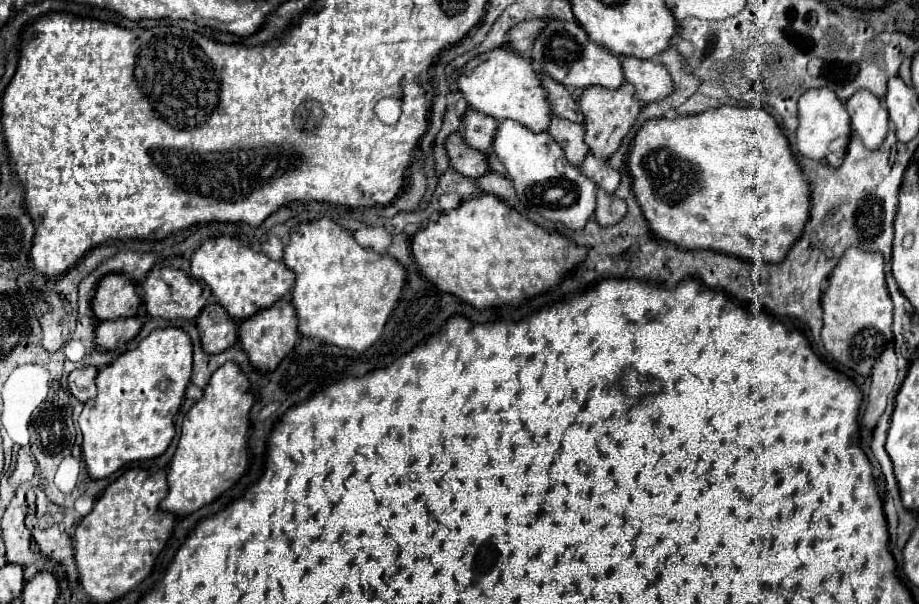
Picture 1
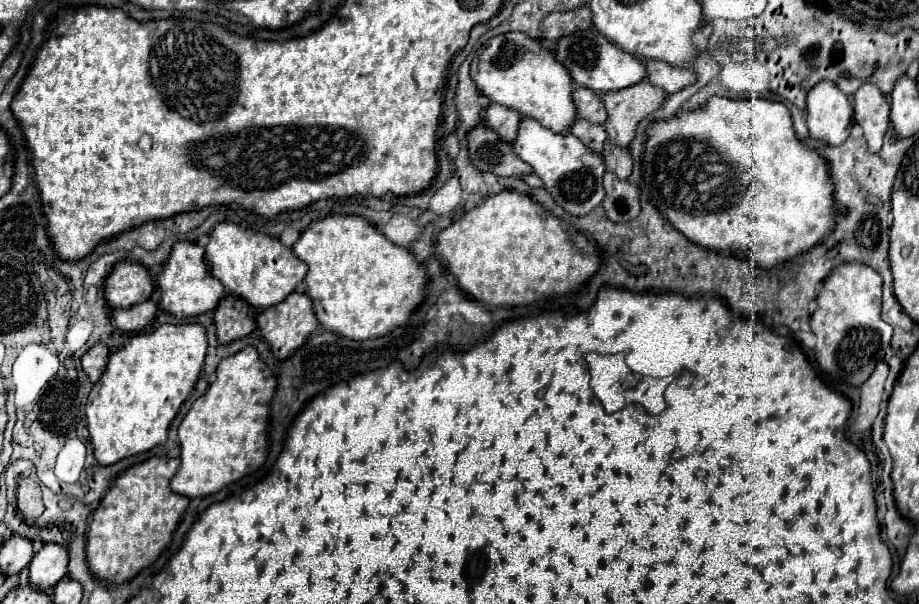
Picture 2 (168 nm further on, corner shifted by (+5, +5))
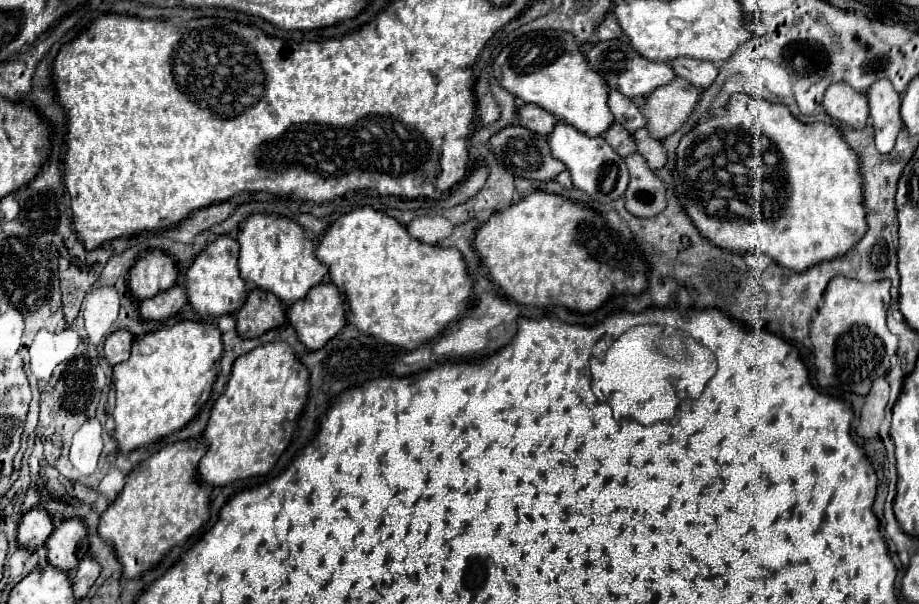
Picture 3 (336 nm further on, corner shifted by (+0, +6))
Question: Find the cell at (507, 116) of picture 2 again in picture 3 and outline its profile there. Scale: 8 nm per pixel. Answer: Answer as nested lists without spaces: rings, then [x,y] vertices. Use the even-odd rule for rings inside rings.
[[[524,104],[518,110],[518,124],[524,126],[524,128],[530,128],[536,134],[548,136],[548,134],[552,134],[552,130],[558,124],[558,120],[556,120],[556,116],[552,116],[550,112],[546,112],[540,106]]]

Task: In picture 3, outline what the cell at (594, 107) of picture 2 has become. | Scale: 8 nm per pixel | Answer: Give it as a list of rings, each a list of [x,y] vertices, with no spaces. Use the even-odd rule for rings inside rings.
[[[612,90],[608,104],[610,104],[610,110],[614,114],[614,120],[618,124],[622,124],[626,130],[636,132],[636,130],[646,126],[646,120],[642,118],[642,110],[640,110],[638,102],[634,102],[634,100],[626,98],[624,94]]]

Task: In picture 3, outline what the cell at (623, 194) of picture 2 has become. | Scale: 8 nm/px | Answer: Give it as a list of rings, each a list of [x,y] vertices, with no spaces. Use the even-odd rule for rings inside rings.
[[[630,154],[626,158],[626,166],[630,168],[630,184],[624,194],[626,210],[642,218],[660,214],[668,204],[666,184],[656,176],[656,172],[648,166],[648,162],[638,154]]]

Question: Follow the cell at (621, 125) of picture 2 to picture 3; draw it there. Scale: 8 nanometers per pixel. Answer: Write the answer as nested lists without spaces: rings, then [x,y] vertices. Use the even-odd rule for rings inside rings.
[[[682,78],[674,80],[674,84],[658,88],[658,92],[648,96],[642,106],[642,112],[648,120],[646,128],[652,132],[652,136],[658,136],[658,140],[674,134],[692,116],[700,94],[700,88]]]

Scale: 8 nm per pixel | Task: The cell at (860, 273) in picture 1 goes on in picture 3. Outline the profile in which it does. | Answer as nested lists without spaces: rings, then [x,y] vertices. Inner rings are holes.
[[[836,276],[830,280],[824,292],[824,304],[818,310],[818,316],[812,322],[810,338],[814,346],[814,364],[816,364],[816,382],[822,388],[838,388],[842,392],[854,392],[866,396],[876,378],[884,376],[890,368],[890,358],[898,350],[898,338],[886,326],[886,310],[890,304],[890,282],[860,282],[844,276]]]

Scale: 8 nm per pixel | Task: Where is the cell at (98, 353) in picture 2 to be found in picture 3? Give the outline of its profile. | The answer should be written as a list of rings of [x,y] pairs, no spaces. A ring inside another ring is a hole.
[[[116,330],[116,332],[112,332],[112,334],[106,338],[106,344],[104,344],[106,360],[108,360],[112,366],[116,366],[116,364],[120,364],[122,360],[126,360],[126,358],[130,356],[132,340],[134,340],[134,334],[128,332],[128,330]]]

